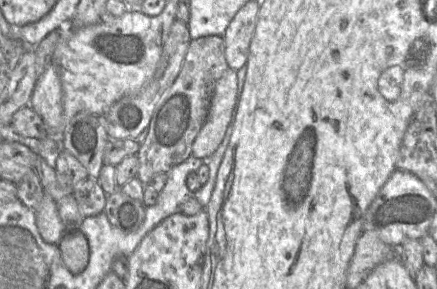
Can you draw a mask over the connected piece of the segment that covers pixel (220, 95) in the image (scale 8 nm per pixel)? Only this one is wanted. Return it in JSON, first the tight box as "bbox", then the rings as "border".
{"bbox":[192,68,237,159],"border":[[[228,68],[216,84],[207,120],[193,143],[192,156],[205,159],[217,150],[233,122],[237,102],[237,71]]]}

